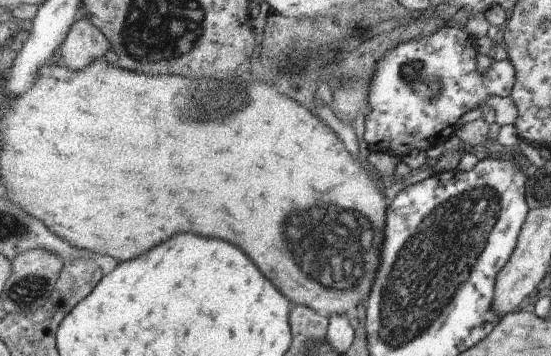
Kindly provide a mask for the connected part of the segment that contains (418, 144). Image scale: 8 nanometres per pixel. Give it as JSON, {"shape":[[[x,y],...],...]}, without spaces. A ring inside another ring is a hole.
{"shape":[[[442,27],[430,36],[396,45],[376,63],[374,75],[368,87],[368,105],[372,105],[372,112],[366,119],[365,139],[369,143],[368,148],[380,146],[396,150],[397,155],[403,155],[405,151],[412,149],[426,150],[435,144],[448,145],[455,142],[456,131],[462,127],[461,119],[465,119],[469,111],[485,108],[485,101],[489,97],[507,99],[516,82],[516,72],[509,57],[493,60],[486,71],[481,71],[481,47],[477,47],[477,33],[468,34],[465,29],[450,27]],[[427,78],[439,78],[444,87],[439,99],[434,102],[427,101],[415,93],[417,83],[423,83]]]}

